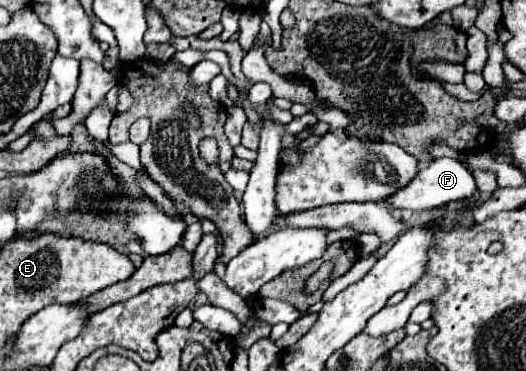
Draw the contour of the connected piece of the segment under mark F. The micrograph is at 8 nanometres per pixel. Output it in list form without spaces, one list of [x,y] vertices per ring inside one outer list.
[[[440,157],[430,161],[428,165],[420,167],[418,175],[414,177],[414,181],[400,189],[400,193],[394,193],[388,203],[392,203],[398,209],[414,209],[414,211],[424,211],[424,209],[434,209],[434,207],[442,207],[448,205],[452,201],[460,201],[460,199],[468,199],[478,191],[474,175],[470,173],[470,169],[454,157]]]

